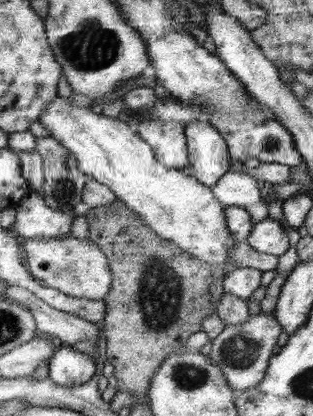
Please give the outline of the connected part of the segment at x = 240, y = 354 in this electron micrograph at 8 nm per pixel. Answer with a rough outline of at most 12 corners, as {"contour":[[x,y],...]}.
{"contour":[[258,312],[225,325],[208,356],[235,393],[264,379],[282,333]]}

